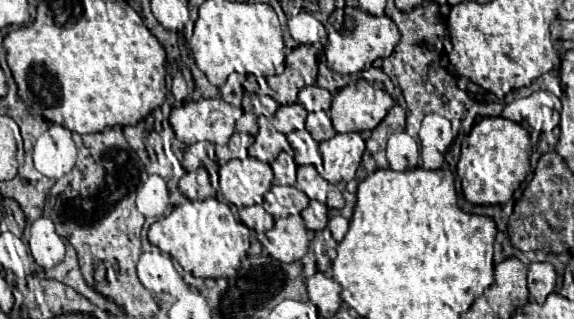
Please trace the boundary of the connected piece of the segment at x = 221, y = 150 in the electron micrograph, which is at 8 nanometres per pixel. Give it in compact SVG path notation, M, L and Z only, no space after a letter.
M234 132L227 144L215 146L215 160L218 166L222 166L229 160L244 160L249 156L248 149L253 144L254 137L249 134Z

